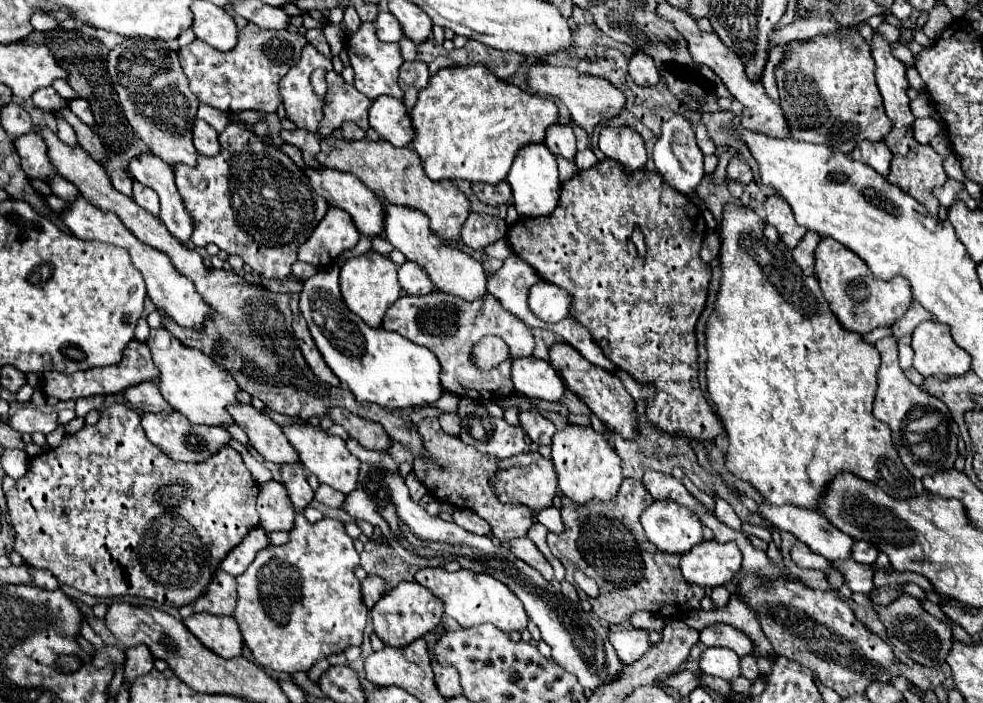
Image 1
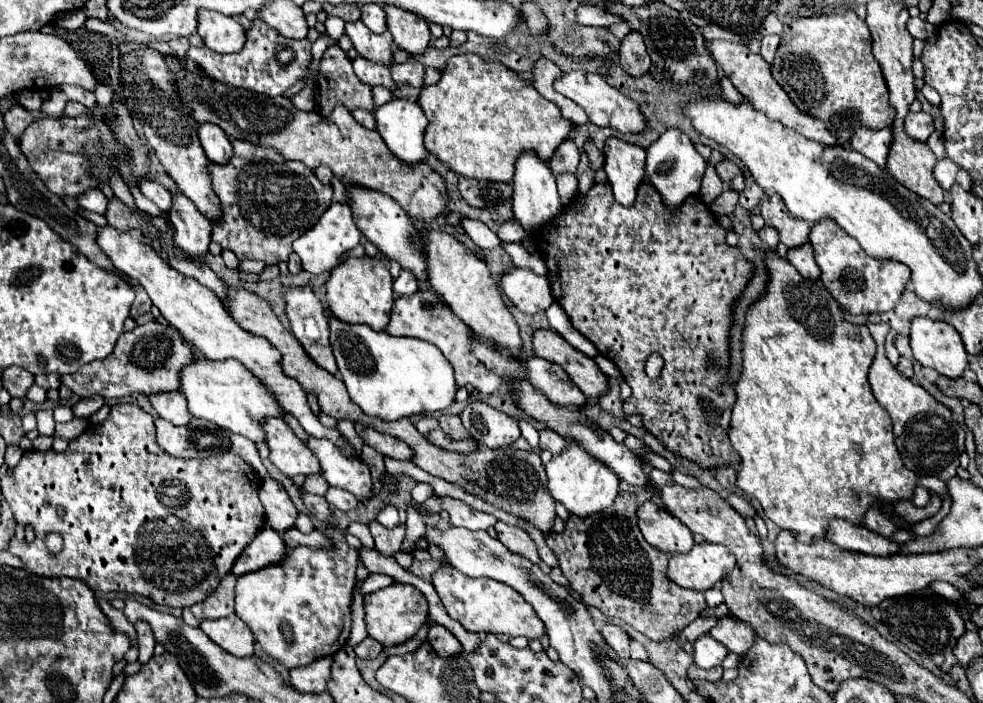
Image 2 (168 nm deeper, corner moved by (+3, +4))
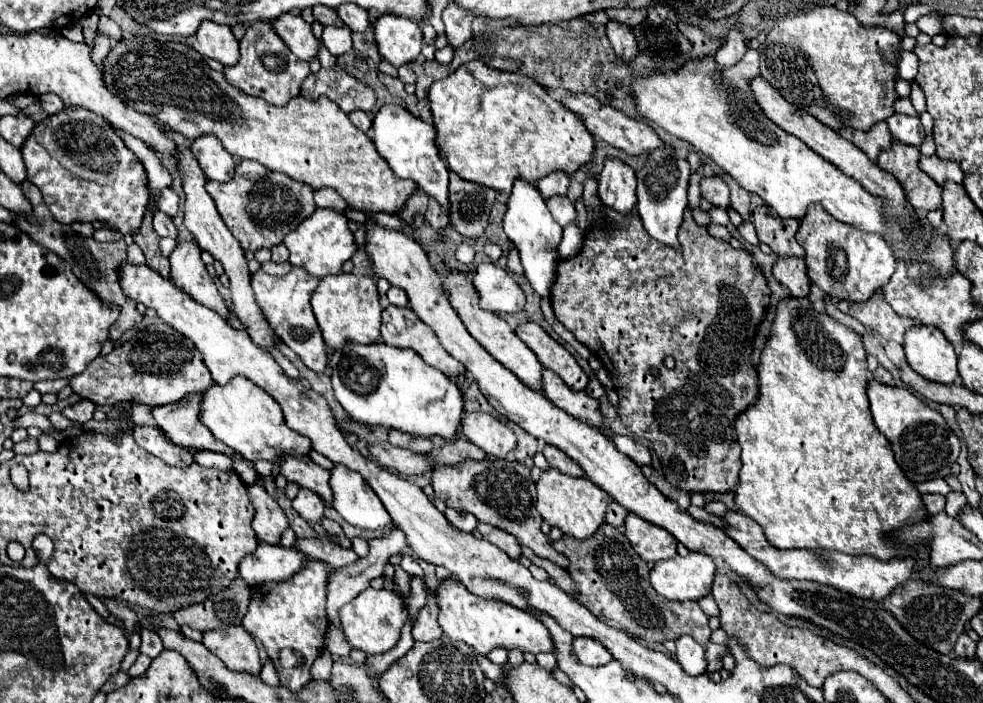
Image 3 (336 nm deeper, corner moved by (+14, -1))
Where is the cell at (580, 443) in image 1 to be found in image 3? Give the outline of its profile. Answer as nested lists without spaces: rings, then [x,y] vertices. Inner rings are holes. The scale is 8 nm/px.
[[[550,468],[538,480],[536,490],[538,490],[536,508],[538,508],[540,516],[550,526],[560,528],[562,534],[566,534],[570,538],[586,540],[604,522],[604,512],[606,512],[606,502],[604,500],[608,498],[608,494],[604,490],[600,490],[600,486],[590,482],[588,478],[572,478],[572,476],[560,474],[560,470],[556,472],[554,468]]]

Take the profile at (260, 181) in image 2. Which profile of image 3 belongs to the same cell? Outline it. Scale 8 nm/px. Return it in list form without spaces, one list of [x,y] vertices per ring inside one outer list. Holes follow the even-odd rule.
[[[240,162],[236,174],[230,182],[206,182],[206,190],[212,196],[218,214],[224,224],[232,232],[232,236],[240,242],[244,250],[256,252],[258,248],[272,248],[284,240],[288,232],[292,232],[308,214],[316,210],[314,190],[304,182],[296,182],[286,174],[272,172],[260,162]]]

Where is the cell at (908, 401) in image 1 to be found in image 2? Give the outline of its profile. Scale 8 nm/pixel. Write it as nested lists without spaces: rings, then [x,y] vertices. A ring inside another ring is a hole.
[[[867,325],[875,343],[877,353],[873,359],[873,365],[869,369],[869,383],[873,397],[877,403],[889,413],[893,421],[893,433],[895,433],[895,445],[899,449],[899,455],[907,469],[911,469],[915,475],[935,475],[943,481],[949,481],[955,477],[955,469],[959,467],[959,455],[965,449],[965,433],[959,427],[959,423],[953,419],[953,413],[933,399],[923,387],[915,385],[911,379],[903,377],[897,367],[887,359],[885,355],[885,335],[889,331],[889,325]]]

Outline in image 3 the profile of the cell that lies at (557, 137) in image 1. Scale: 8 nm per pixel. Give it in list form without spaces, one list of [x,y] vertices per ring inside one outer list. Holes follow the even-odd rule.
[[[548,174],[536,184],[536,188],[540,190],[542,198],[548,200],[552,196],[566,196],[568,184],[570,184],[570,178],[566,174]]]

